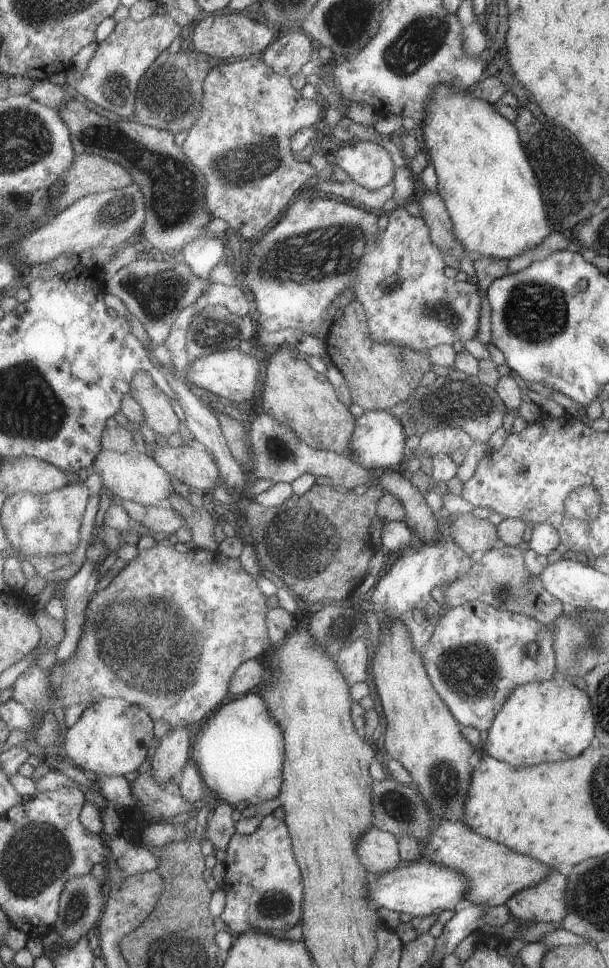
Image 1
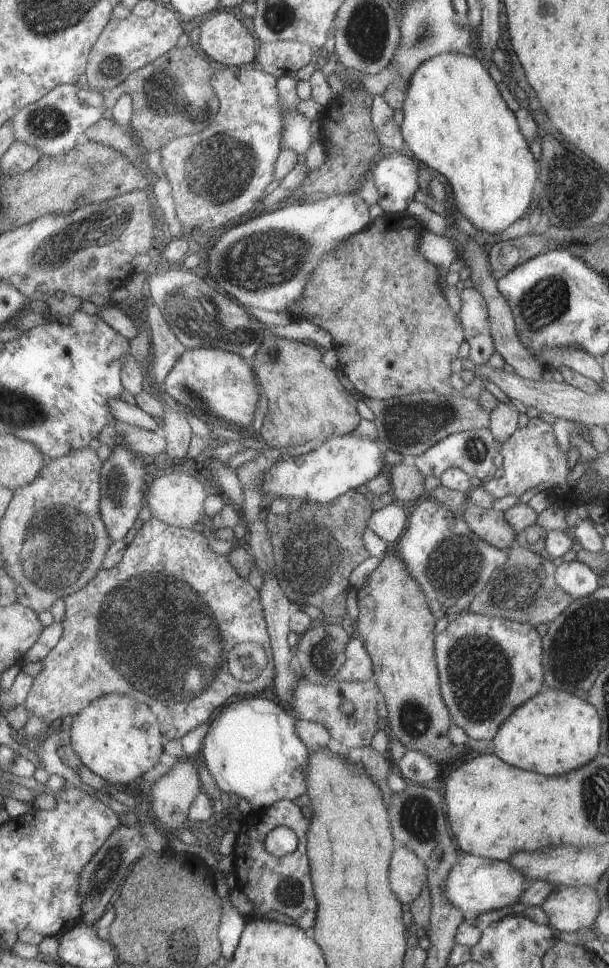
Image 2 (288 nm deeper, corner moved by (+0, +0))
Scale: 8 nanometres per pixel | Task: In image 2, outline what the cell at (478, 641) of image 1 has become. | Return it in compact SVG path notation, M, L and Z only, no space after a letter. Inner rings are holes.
M463 612L459 618L453 618L447 626L447 632L441 632L437 634L437 662L439 662L439 672L441 672L441 688L443 688L443 696L445 696L445 702L447 706L451 708L451 714L455 718L455 724L461 726L465 730L465 734L473 740L495 740L499 736L499 730L503 728L503 724L523 706L527 704L531 698L539 696L539 692L543 692L543 684L547 682L545 680L545 638L541 638L541 634L537 632L535 626L531 624L521 624L521 622L513 622L513 620L503 620L503 618L491 618L491 616L483 616L483 614L477 614L477 612Z

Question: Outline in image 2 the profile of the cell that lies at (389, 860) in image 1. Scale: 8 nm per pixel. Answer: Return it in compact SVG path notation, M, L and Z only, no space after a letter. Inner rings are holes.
M397 848L391 862L391 884L403 904L413 906L429 882L429 868L411 848Z

